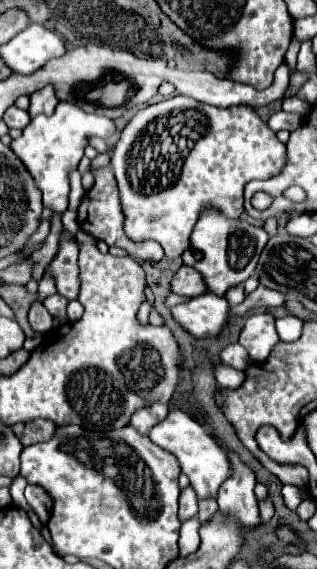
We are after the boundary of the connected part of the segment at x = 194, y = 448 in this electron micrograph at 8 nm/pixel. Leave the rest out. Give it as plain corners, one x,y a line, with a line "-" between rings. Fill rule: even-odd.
169,411
167,419
151,429
149,437
155,445
159,445
165,451
171,451
179,459
181,471
189,477
191,487
197,491
199,499
217,497
217,491
223,485
223,481
231,477
231,461
223,447
217,445
215,437
201,423
197,423
183,411

